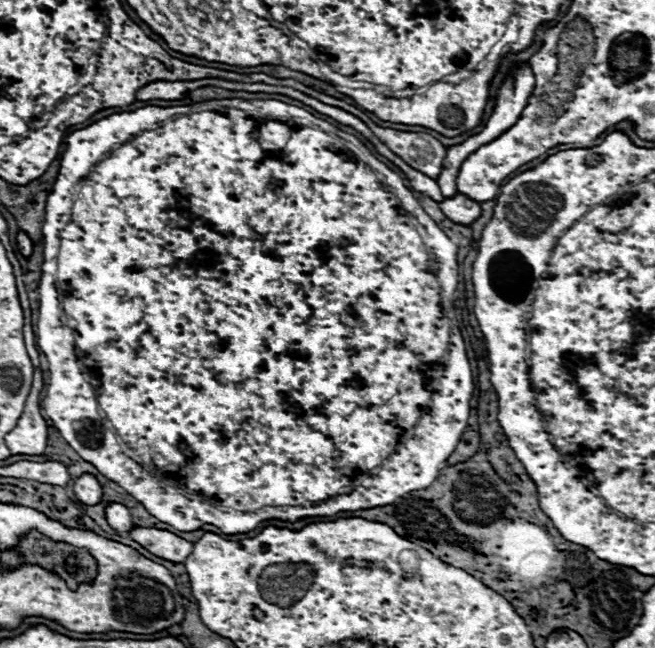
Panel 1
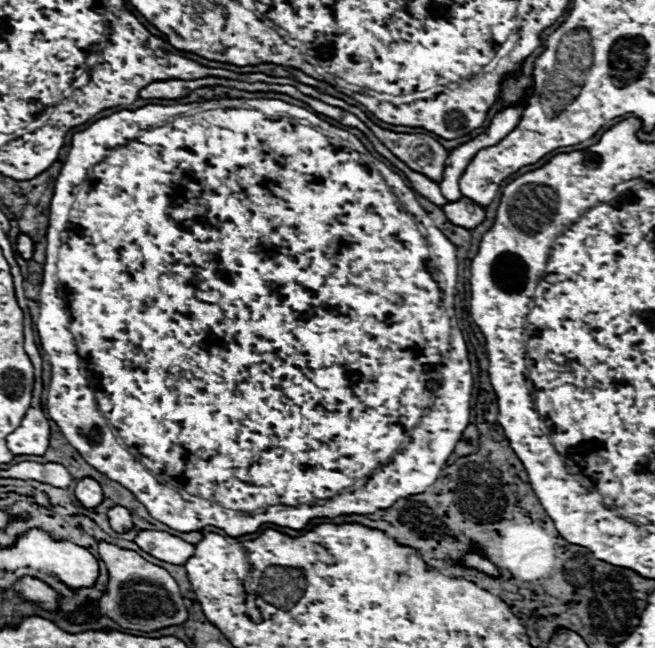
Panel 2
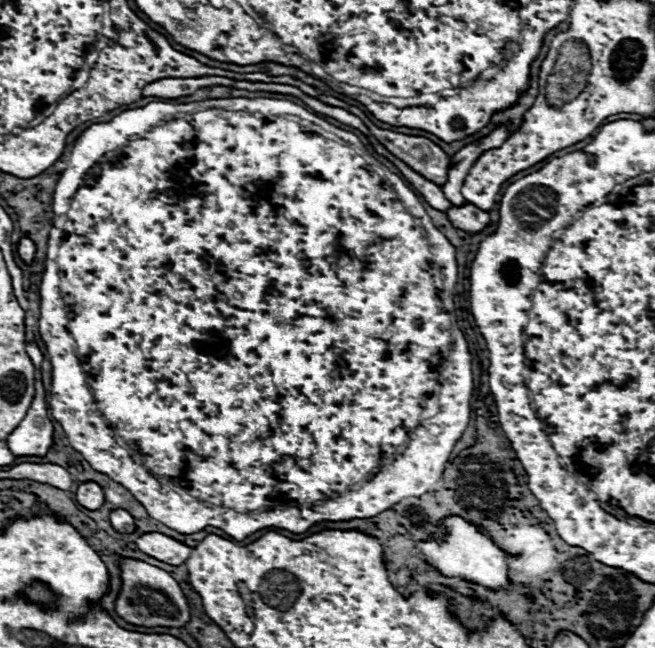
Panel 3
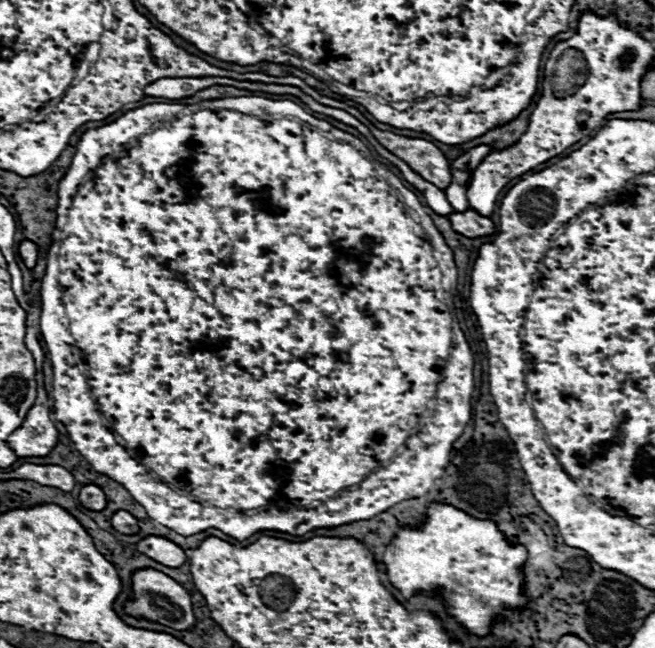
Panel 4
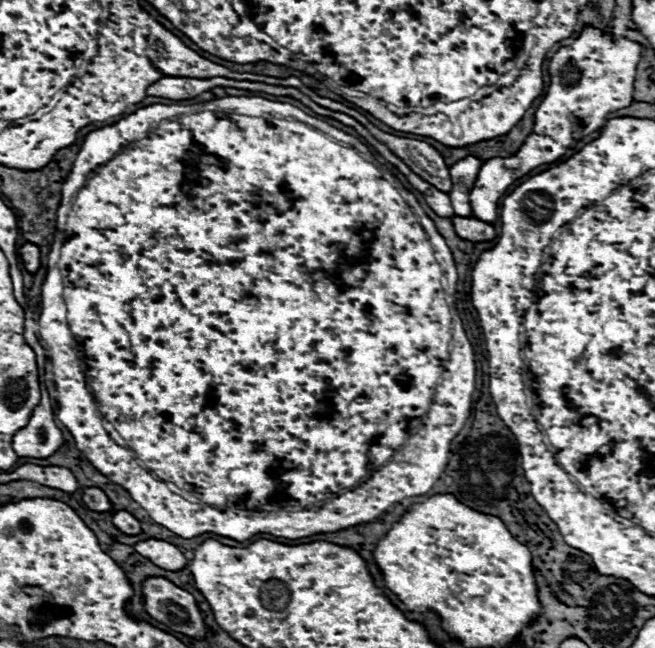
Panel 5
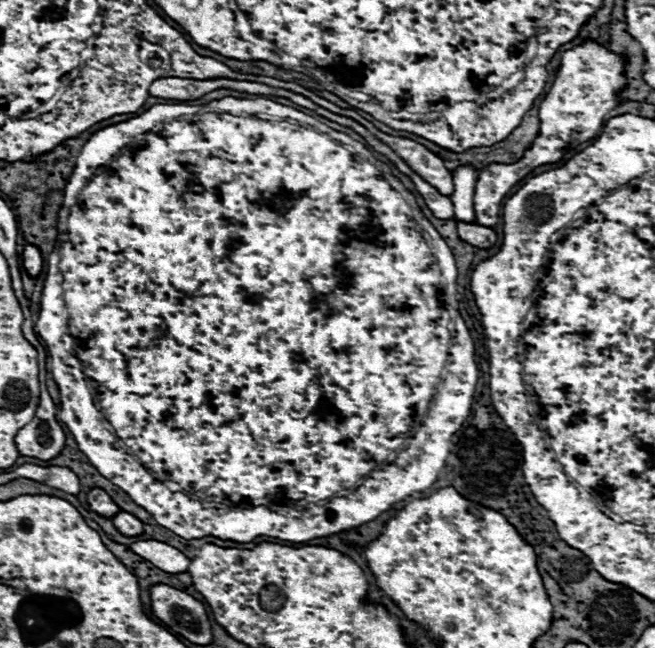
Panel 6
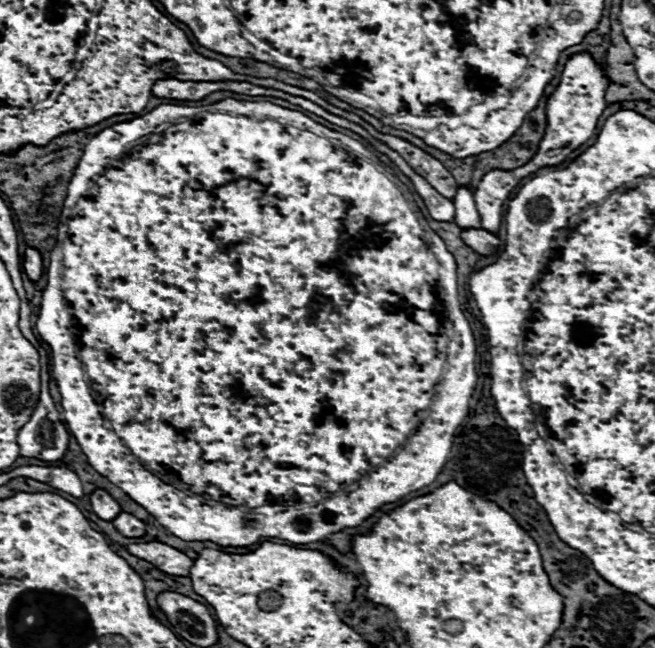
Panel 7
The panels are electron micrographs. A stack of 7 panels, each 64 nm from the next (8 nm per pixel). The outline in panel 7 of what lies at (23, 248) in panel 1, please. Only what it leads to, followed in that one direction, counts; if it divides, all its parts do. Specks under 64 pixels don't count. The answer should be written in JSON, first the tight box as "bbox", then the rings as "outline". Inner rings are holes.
{"bbox":[24,248,44,282],"outline":[[[28,248],[26,254],[24,254],[24,272],[28,274],[28,278],[30,278],[32,282],[36,282],[36,280],[42,276],[42,270],[44,270],[44,266],[42,266],[42,256],[40,256],[36,250]]]}

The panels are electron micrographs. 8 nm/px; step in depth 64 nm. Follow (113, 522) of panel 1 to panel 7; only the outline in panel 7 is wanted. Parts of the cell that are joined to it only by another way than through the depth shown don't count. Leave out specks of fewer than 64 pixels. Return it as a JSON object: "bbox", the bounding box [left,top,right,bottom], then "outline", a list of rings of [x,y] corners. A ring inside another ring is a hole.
{"bbox":[112,512,146,538],"outline":[[[120,512],[112,524],[116,526],[116,530],[126,536],[126,538],[140,538],[146,534],[146,524],[142,520],[138,520],[136,516],[128,514],[128,512]]]}

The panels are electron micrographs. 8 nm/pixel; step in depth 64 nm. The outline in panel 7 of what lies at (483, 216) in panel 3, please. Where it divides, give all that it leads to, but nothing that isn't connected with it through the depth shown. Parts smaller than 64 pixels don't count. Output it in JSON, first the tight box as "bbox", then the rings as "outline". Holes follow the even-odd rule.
{"bbox":[462,228,500,256],"outline":[[[474,228],[472,230],[462,230],[462,240],[480,256],[494,256],[500,248],[500,240],[494,234],[486,232],[484,228],[480,228],[480,230],[474,230]]]}

